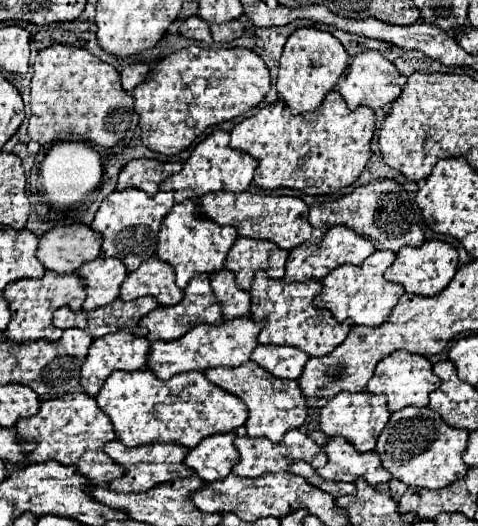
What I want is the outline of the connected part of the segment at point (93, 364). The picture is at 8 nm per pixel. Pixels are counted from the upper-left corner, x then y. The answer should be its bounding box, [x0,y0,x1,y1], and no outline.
[80,331,148,397]

